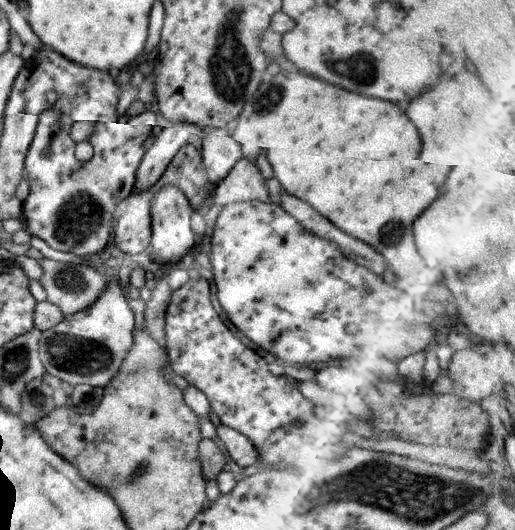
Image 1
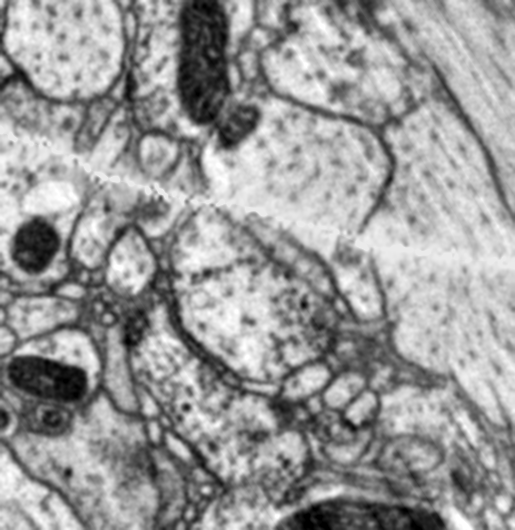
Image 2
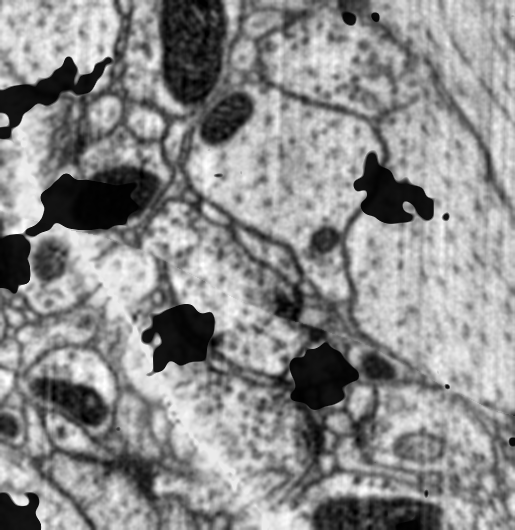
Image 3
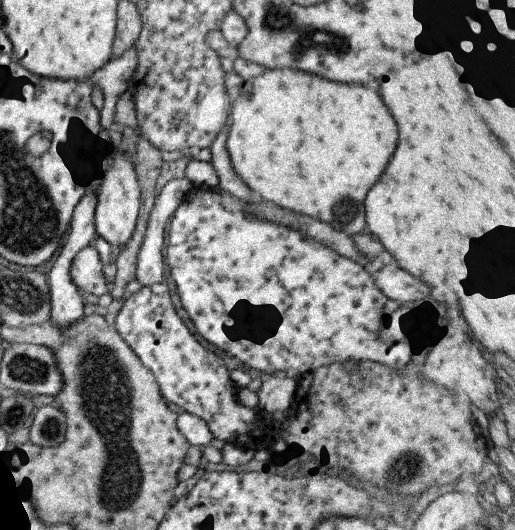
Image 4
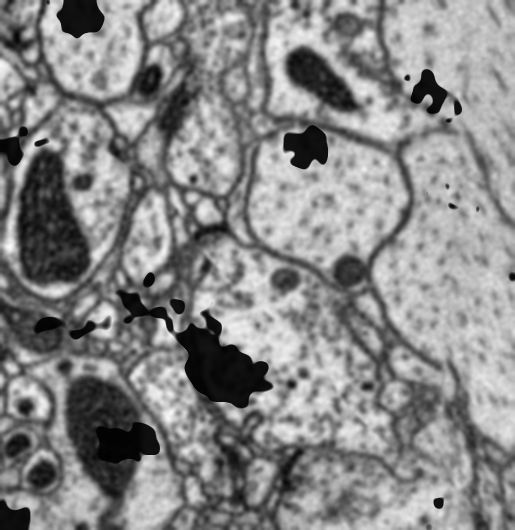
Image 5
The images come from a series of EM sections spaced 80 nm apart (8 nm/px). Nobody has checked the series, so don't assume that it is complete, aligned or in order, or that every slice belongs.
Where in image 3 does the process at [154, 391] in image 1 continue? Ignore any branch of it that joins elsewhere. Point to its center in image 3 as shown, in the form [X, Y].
[115, 498]

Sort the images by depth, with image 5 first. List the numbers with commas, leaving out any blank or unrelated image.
5, 4, 1, 2, 3

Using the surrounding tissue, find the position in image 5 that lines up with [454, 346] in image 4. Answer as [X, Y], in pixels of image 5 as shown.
[439, 427]

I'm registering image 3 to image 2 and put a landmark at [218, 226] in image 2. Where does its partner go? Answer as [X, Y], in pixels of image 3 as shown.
[189, 211]

